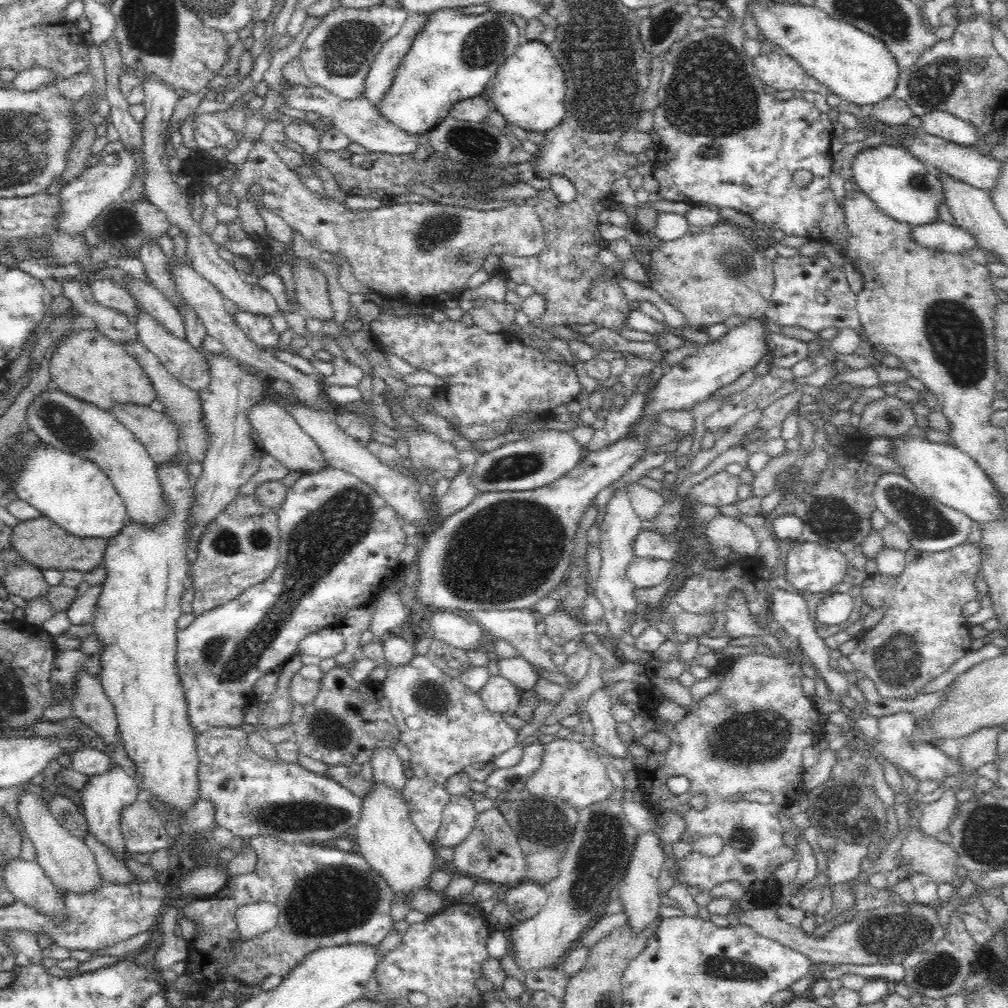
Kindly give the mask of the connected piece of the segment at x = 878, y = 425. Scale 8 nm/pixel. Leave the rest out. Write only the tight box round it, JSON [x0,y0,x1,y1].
[857,395,914,439]

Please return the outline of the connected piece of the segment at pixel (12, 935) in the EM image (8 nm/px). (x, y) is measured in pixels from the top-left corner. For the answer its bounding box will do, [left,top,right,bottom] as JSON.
[4,930,44,966]

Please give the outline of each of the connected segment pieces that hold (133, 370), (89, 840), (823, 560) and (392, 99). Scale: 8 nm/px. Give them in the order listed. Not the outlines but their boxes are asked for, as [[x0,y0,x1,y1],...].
[[49,328,156,411],[84,833,132,884],[784,543,847,596],[376,8,522,135]]

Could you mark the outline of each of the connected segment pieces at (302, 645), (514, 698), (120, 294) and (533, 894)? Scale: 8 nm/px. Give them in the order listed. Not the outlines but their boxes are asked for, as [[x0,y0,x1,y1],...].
[[297,628,346,659],[479,673,522,715],[90,280,138,319],[500,880,547,921]]

